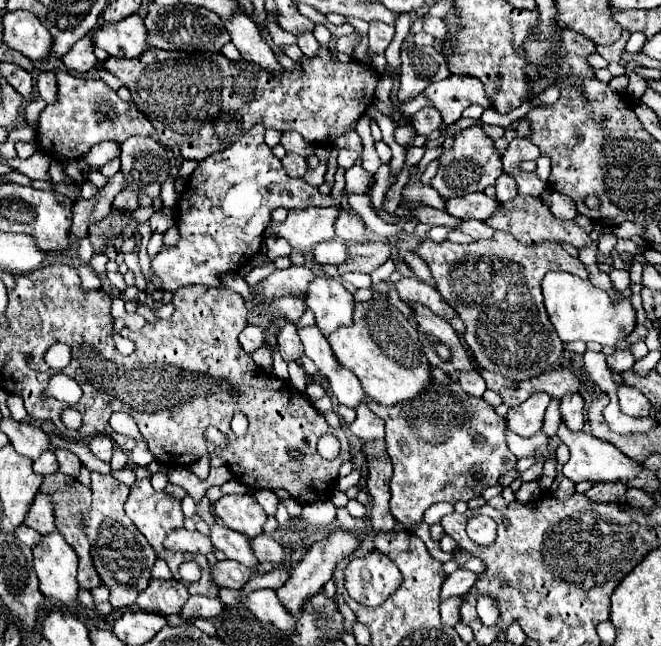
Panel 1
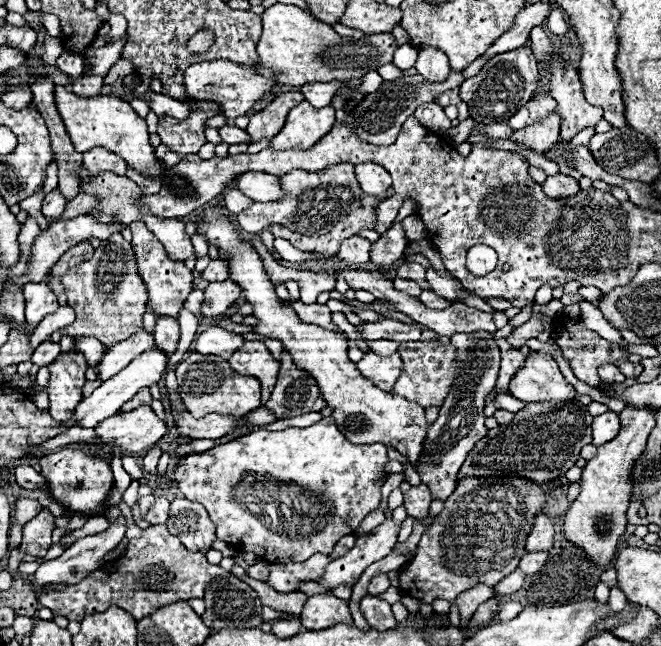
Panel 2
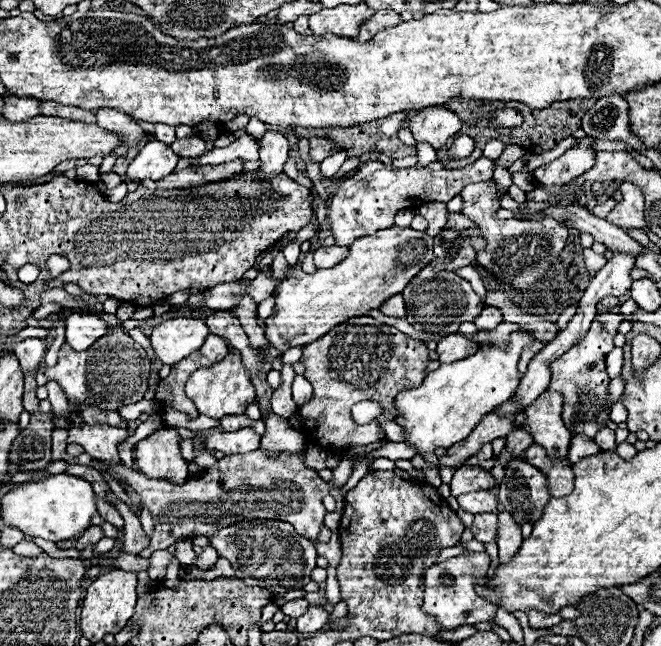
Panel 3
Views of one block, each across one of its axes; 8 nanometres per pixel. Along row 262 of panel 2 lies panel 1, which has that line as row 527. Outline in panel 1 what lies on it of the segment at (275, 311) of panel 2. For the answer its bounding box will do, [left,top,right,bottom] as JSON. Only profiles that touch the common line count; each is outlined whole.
[214,494,266,538]

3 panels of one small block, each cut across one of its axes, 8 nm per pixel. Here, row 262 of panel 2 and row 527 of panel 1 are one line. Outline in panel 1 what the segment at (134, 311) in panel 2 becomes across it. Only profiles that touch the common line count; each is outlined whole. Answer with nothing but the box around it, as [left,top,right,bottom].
[82,472,156,610]

